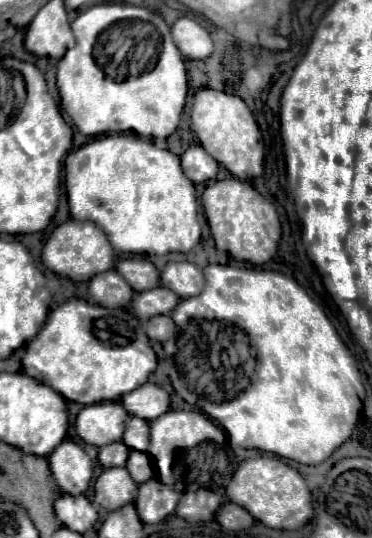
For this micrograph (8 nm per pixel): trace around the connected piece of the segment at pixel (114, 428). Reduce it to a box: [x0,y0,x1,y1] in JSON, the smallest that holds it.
[75,401,129,446]

